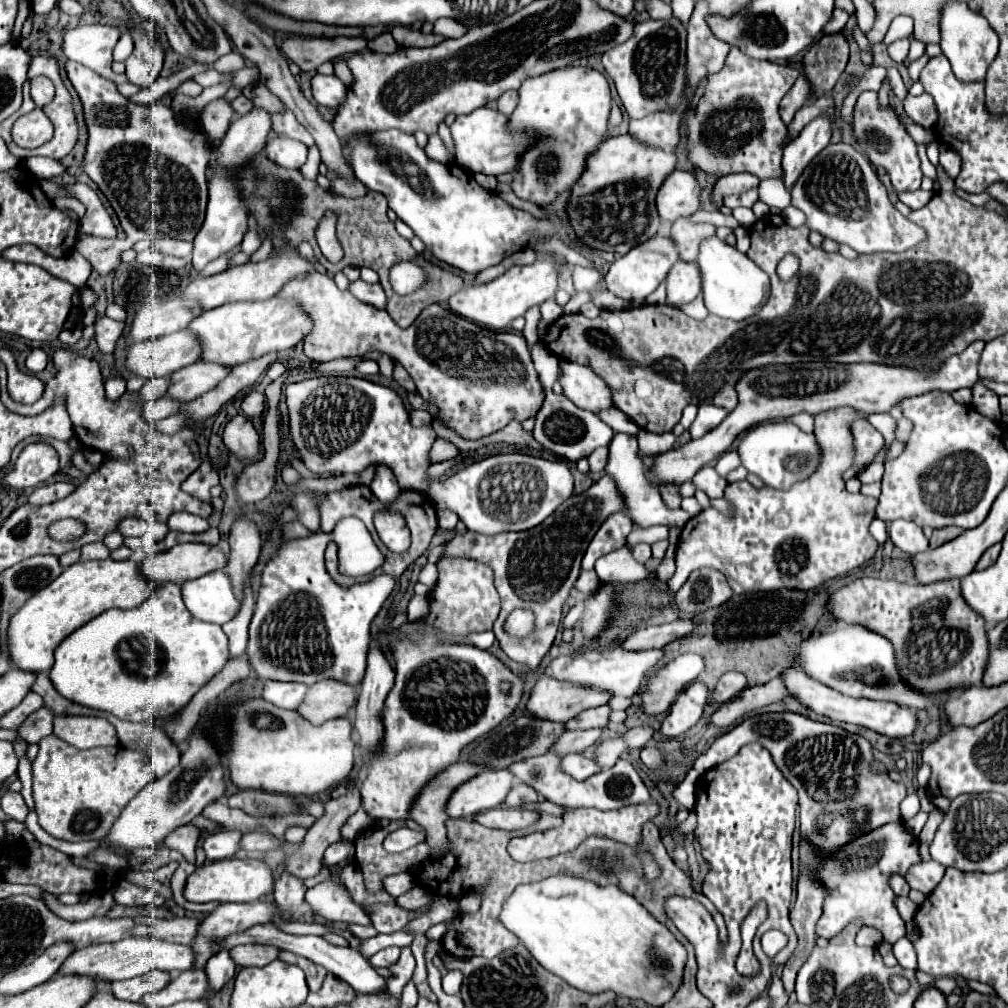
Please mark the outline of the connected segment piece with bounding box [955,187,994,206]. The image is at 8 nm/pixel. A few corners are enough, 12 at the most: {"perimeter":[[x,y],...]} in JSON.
{"perimeter":[[955,187],[959,197],[973,205],[983,206],[994,200],[986,192],[970,194]]}

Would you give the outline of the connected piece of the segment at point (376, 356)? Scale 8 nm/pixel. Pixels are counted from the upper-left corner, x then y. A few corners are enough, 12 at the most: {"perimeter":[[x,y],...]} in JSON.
{"perimeter":[[378,351],[366,353],[364,359],[375,360],[380,374],[392,378],[391,358]]}

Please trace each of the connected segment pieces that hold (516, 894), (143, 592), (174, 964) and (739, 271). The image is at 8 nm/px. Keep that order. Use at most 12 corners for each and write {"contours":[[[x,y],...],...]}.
{"contours":[[[519,885],[499,913],[541,967],[661,1007],[685,947],[617,885]],[[131,559],[79,561],[9,623],[15,667],[49,671],[53,651],[107,609],[159,585]],[[127,937],[75,951],[59,973],[131,979],[195,965],[189,945]],[[717,235],[697,267],[709,313],[759,311],[769,277]]]}

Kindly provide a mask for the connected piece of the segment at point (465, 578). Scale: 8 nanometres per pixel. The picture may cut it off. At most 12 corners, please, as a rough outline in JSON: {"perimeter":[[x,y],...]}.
{"perimeter":[[441,559],[425,623],[447,637],[499,615],[493,571]]}

